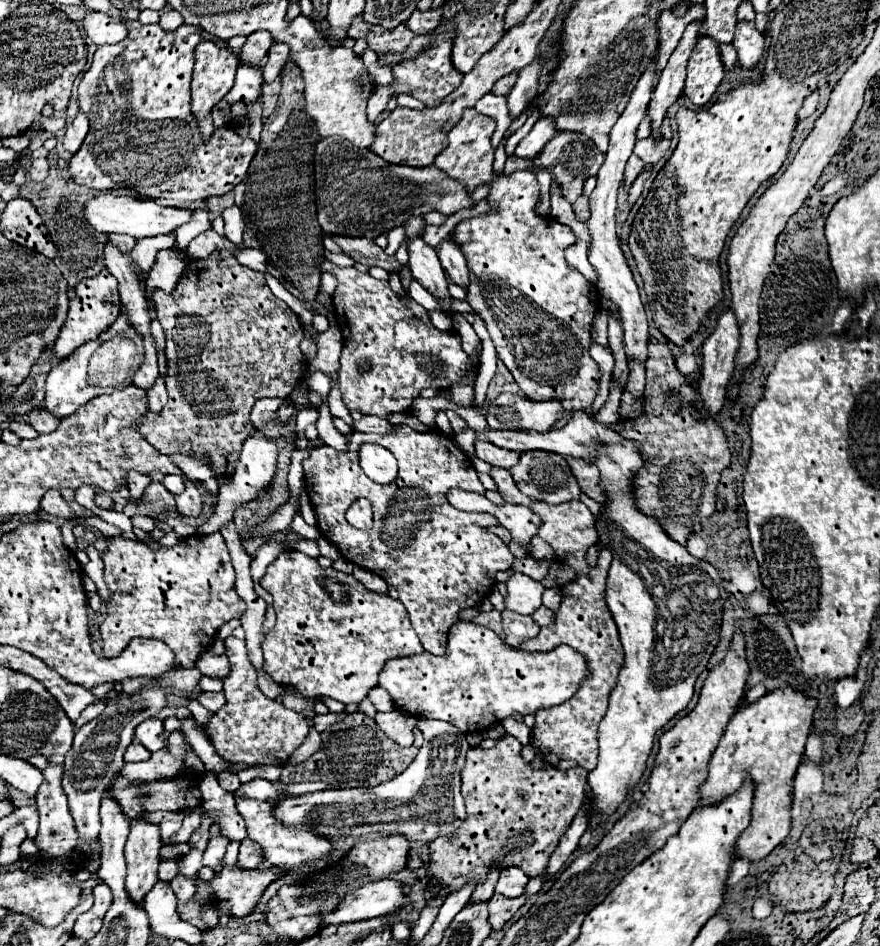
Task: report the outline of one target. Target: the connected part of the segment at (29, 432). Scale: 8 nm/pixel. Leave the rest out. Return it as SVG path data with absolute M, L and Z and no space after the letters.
M11 422L9 429L22 439L35 439L39 436L39 433L26 422Z

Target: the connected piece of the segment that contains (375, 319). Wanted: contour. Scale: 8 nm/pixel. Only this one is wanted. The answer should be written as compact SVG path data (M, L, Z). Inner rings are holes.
M329 260L321 264L321 272L335 274L339 282L333 296L337 324L345 338L339 386L349 410L379 418L407 412L421 390L429 386L445 388L469 372L471 360L461 348L461 336L437 330L427 310L411 298L403 302L403 298L391 290L389 282L375 280L357 268L339 268ZM365 360L371 362L369 372L359 370L359 362Z

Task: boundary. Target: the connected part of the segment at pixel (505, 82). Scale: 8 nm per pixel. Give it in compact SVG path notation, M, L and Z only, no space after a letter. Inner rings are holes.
M511 72L511 74L503 76L499 82L495 82L495 86L493 86L491 92L497 94L497 96L507 96L507 94L511 92L515 80L517 80L517 74L519 74L519 72Z

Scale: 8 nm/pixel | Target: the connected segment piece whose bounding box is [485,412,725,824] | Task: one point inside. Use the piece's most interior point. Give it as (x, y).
(668, 605)

